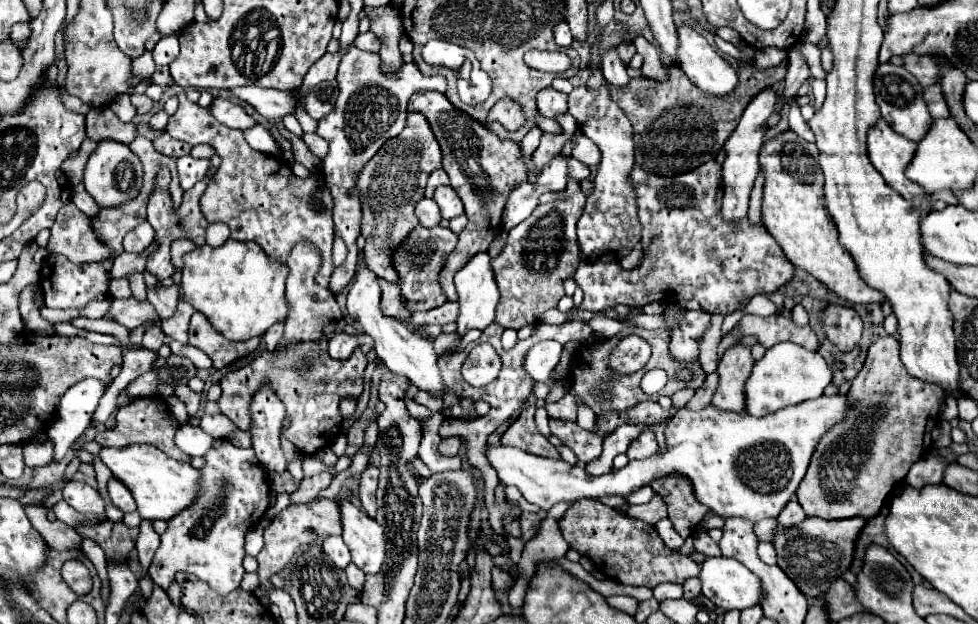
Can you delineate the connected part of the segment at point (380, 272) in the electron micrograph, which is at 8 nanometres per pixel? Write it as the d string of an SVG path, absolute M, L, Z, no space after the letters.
M409 112L403 132L381 146L381 150L357 174L357 190L361 194L361 234L367 244L363 248L369 268L383 280L401 284L399 272L393 266L393 252L419 224L415 218L415 204L423 198L427 178L433 170L441 168L441 148L429 130L423 114Z

